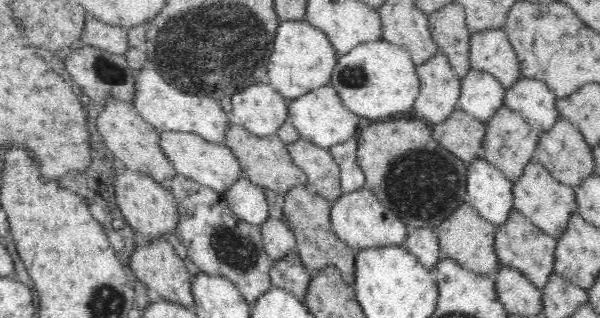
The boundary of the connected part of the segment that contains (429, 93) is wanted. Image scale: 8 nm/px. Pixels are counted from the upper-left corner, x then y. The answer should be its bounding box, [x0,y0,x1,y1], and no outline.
[413,52,460,125]

